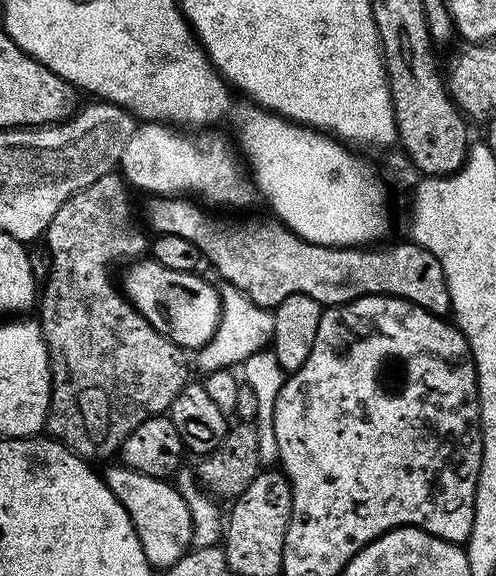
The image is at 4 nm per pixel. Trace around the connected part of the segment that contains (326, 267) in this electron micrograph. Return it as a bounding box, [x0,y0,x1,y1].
[146,195,450,318]

